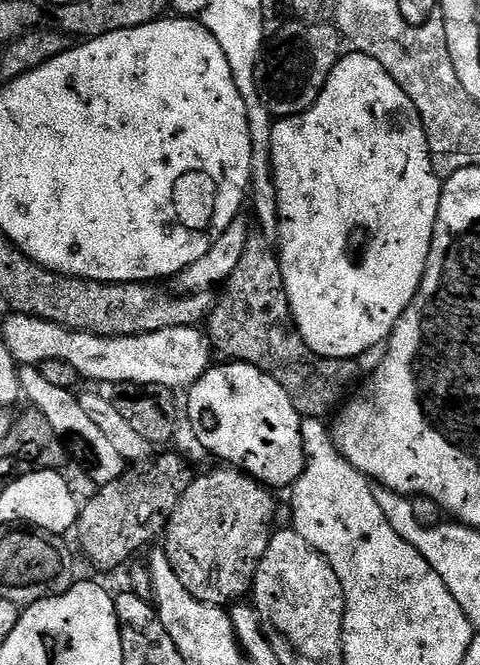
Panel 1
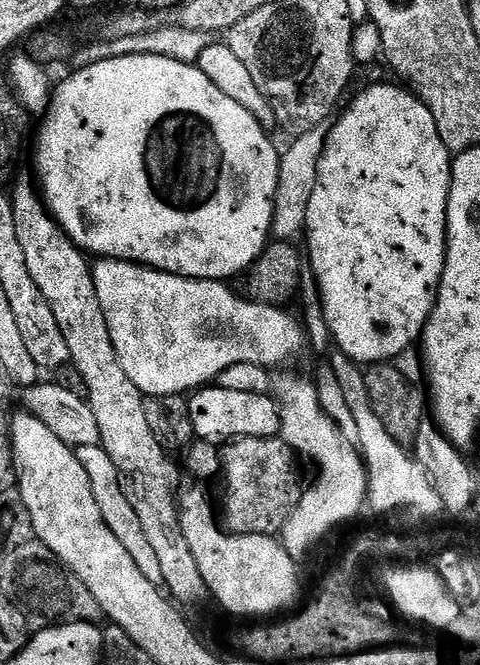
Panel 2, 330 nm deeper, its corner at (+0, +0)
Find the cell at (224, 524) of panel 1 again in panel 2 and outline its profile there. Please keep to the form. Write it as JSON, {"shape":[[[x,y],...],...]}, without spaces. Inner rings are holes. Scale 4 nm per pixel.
{"shape":[[[242,436],[225,443],[222,448],[223,527],[234,536],[276,536],[292,517],[306,488],[300,481],[299,462],[298,453],[283,438]]]}

